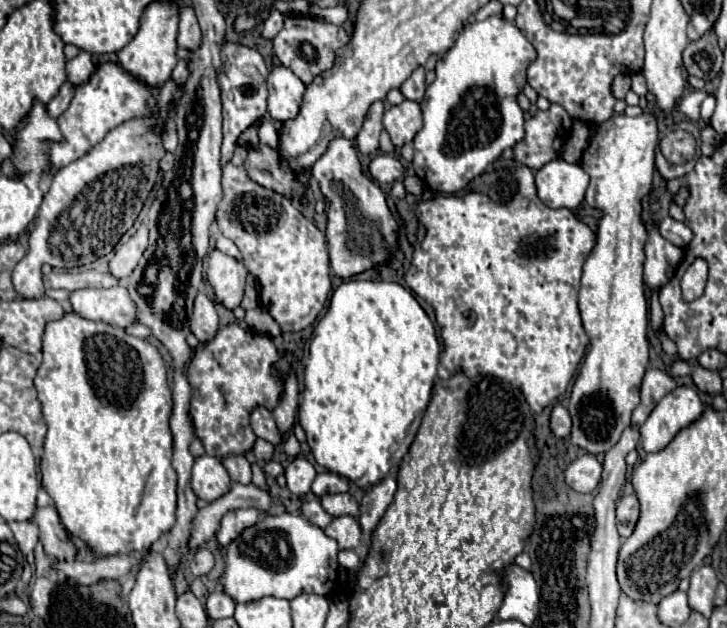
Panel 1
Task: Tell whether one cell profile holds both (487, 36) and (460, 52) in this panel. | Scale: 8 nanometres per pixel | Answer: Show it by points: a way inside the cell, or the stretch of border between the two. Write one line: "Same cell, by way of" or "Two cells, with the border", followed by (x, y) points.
Same cell, by way of (478, 48)

